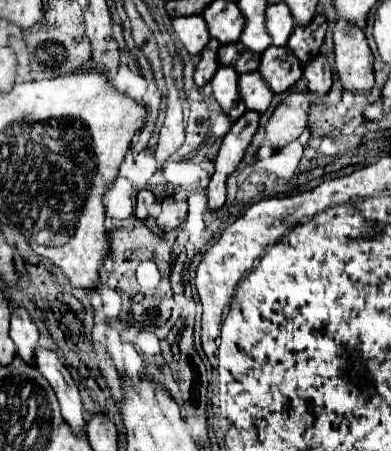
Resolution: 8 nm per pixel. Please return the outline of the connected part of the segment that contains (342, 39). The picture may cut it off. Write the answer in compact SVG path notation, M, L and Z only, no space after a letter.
M361 30L335 32L335 70L343 90L363 92L375 84L373 54Z

